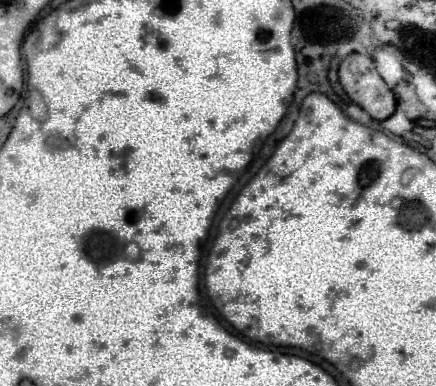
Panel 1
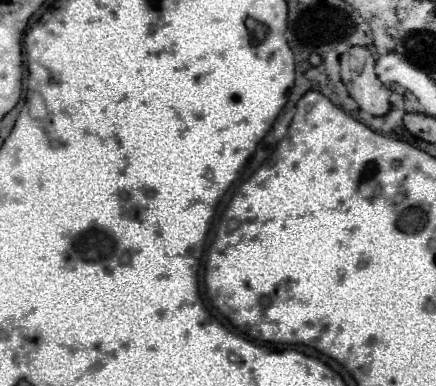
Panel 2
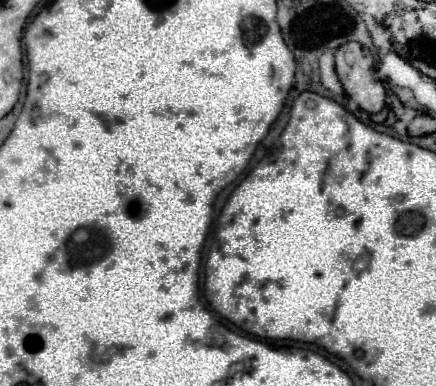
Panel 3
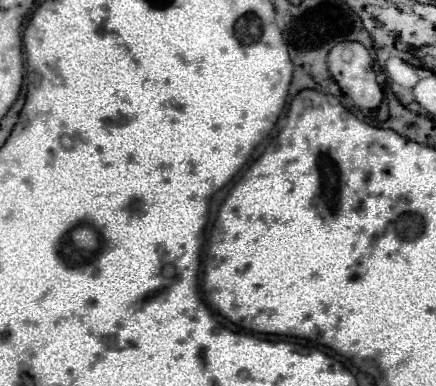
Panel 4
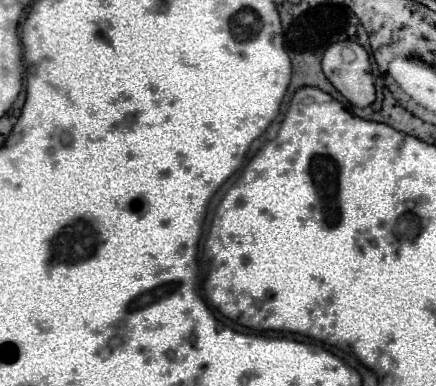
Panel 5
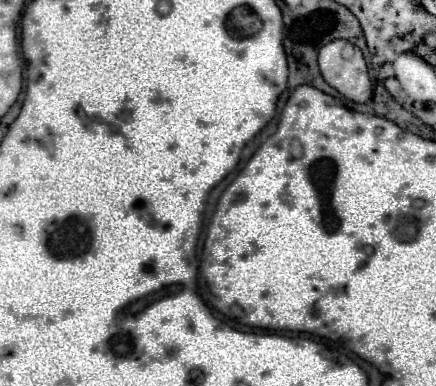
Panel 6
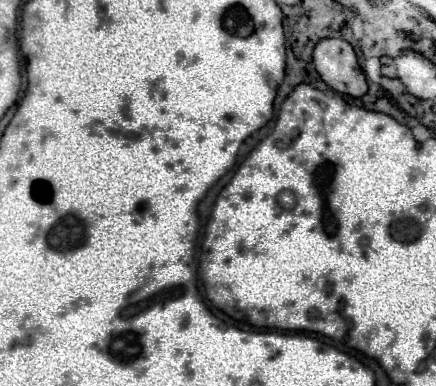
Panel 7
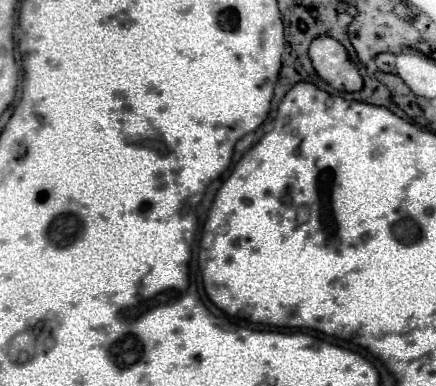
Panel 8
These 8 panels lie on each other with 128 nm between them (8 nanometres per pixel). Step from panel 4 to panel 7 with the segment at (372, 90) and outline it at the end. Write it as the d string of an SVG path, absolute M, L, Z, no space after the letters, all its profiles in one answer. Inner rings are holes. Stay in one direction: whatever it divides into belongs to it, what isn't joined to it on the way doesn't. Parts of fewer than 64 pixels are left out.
M324 38L312 52L314 66L320 78L336 92L360 98L366 94L368 84L362 68L358 66L354 48L340 38Z

